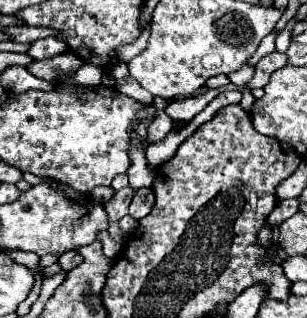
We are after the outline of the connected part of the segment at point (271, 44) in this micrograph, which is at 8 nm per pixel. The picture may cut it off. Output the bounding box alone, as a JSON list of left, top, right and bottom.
[249,29,277,64]

